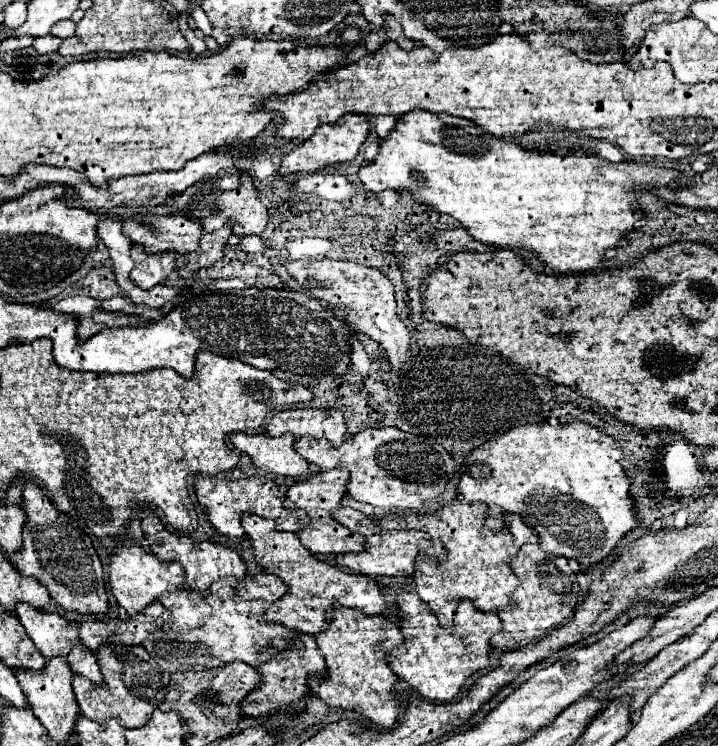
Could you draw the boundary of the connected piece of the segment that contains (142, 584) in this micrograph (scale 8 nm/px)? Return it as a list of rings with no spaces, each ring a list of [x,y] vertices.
[[[120,544],[112,558],[110,558],[110,588],[116,596],[118,604],[126,610],[128,616],[134,616],[134,612],[142,612],[146,604],[152,604],[158,600],[164,592],[170,590],[182,590],[186,586],[186,574],[180,568],[180,564],[166,564],[160,562],[156,556],[142,550],[138,544]]]

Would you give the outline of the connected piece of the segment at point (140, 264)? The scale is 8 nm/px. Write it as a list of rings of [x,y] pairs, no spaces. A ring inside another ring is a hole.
[[[134,244],[130,250],[130,258],[134,260],[134,270],[130,272],[130,280],[150,290],[162,280],[168,278],[168,274],[176,268],[176,252],[160,252],[160,254],[146,254],[140,244]]]

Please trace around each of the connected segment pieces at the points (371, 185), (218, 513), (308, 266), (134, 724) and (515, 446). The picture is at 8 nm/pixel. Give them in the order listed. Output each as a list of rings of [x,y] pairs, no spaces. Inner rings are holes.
[[[426,110],[400,116],[394,130],[380,142],[380,154],[358,172],[364,188],[370,192],[402,188],[410,192],[414,202],[454,216],[474,240],[494,248],[528,248],[538,252],[560,274],[580,274],[600,268],[606,252],[616,250],[626,240],[644,218],[644,210],[636,202],[636,186],[670,186],[680,178],[678,170],[634,162],[616,164],[580,150],[542,152],[522,148],[516,142],[498,140],[498,136],[490,136],[488,132],[478,134],[478,126],[466,118],[462,122],[456,120],[454,116],[437,116]]]
[[[198,476],[194,488],[196,488],[198,502],[206,508],[206,514],[208,514],[208,520],[212,522],[212,526],[234,542],[242,544],[248,540],[248,536],[240,524],[242,516],[246,516],[246,514],[254,514],[260,518],[272,518],[278,524],[278,528],[284,526],[284,530],[288,530],[288,532],[300,532],[300,528],[302,528],[302,524],[298,524],[298,520],[292,516],[292,512],[288,508],[284,508],[284,494],[276,486],[276,482],[272,482],[266,476],[254,476],[254,478],[246,478],[246,480],[218,480],[218,478]],[[208,486],[214,486],[212,492],[208,492]]]
[[[292,260],[284,262],[294,280],[312,298],[318,298],[332,306],[340,318],[350,322],[358,332],[370,336],[384,346],[392,366],[400,370],[404,362],[410,360],[410,332],[396,314],[394,286],[386,274],[378,268],[360,262],[336,262],[336,260]]]
[[[102,646],[96,658],[104,676],[104,684],[92,684],[84,676],[74,676],[74,694],[80,712],[98,724],[106,724],[110,718],[114,718],[124,728],[142,728],[146,720],[150,720],[154,708],[166,698],[170,674],[162,670],[140,646]]]
[[[544,422],[516,426],[466,456],[458,490],[466,502],[484,502],[488,506],[486,526],[490,526],[492,532],[502,532],[506,528],[504,512],[518,514],[524,524],[538,534],[540,546],[548,554],[564,556],[568,560],[576,560],[582,568],[590,568],[606,560],[616,544],[640,524],[634,498],[630,494],[632,480],[620,464],[622,458],[624,454],[618,442],[590,424],[572,422],[564,426],[550,426]]]

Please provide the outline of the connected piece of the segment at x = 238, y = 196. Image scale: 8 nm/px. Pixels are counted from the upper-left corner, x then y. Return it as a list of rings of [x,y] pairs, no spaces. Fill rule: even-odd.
[[[246,172],[240,176],[240,186],[236,190],[212,194],[208,200],[218,204],[218,212],[200,220],[206,232],[222,228],[228,218],[236,222],[232,228],[236,236],[256,236],[268,224],[268,210],[260,202],[252,178]]]

